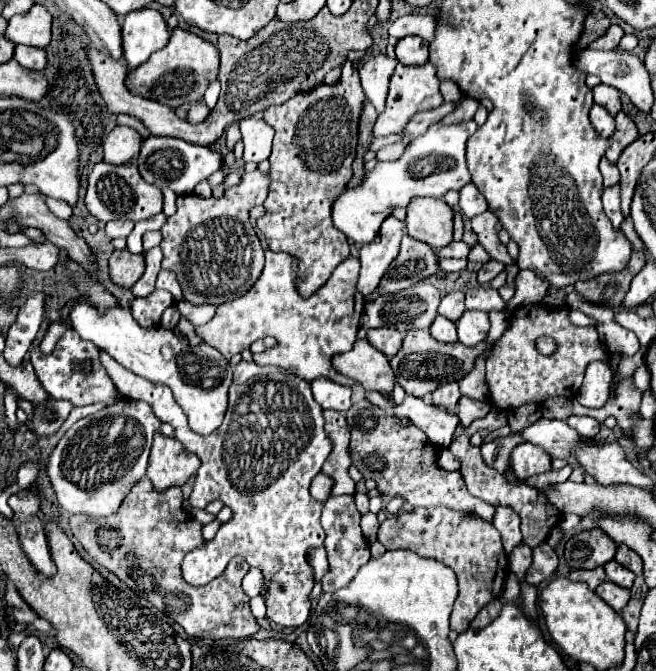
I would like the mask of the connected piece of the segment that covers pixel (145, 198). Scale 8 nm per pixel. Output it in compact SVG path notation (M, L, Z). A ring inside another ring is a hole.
M105 161L97 163L89 175L89 187L85 195L85 205L89 213L101 221L117 221L117 219L129 219L129 221L143 221L149 219L163 209L163 193L159 187L149 185L137 171L137 165L109 165Z

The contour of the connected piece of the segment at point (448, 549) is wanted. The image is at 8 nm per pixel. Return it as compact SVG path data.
M445 505L419 507L387 517L377 531L377 539L387 549L411 549L423 557L439 559L449 565L459 581L459 601L451 613L451 629L463 633L475 615L493 599L501 597L503 583L509 575L509 557L503 549L499 531L479 515L449 509Z

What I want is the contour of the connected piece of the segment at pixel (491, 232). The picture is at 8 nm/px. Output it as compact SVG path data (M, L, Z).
M485 211L483 215L477 215L471 219L473 233L477 235L479 243L489 251L489 255L501 261L503 265L515 265L515 259L511 259L511 255L507 253L507 247L497 237L497 225L499 225L499 219L493 211Z

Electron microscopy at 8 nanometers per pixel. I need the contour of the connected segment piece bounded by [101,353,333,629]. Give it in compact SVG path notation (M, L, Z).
M101 353L101 357L103 357L103 367L107 369L119 393L123 397L143 399L151 403L155 415L161 421L173 425L175 439L181 441L187 451L193 451L201 459L201 467L195 473L195 487L188 499L191 507L204 509L209 501L219 499L233 511L231 521L219 527L213 541L185 555L183 579L189 585L207 585L209 581L221 575L221 571L227 567L233 555L241 555L247 559L251 567L257 567L263 573L261 597L265 599L267 605L267 619L281 627L293 627L293 629L301 627L309 619L311 611L309 593L315 585L315 573L307 561L307 551L323 545L325 541L325 533L319 523L323 505L311 497L309 483L311 477L315 477L321 471L321 465L325 463L327 455L333 449L333 443L323 429L323 409L313 399L309 383L293 373L275 367L261 367L253 361L241 361L233 371L233 383L229 387L229 407L223 423L217 431L203 437L189 429L187 417L181 411L181 407L175 403L173 393L167 385L151 383L123 369L121 365L115 365L115 361L111 361L111 357L107 357L105 353Z

